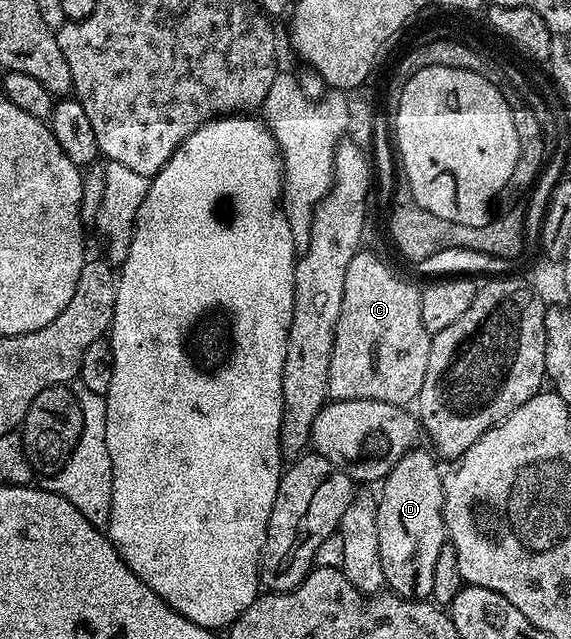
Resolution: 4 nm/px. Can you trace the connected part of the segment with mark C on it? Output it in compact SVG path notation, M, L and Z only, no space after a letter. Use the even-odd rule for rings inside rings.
M360 252L353 256L353 260L349 260L349 268L345 268L345 297L341 300L341 316L337 320L337 328L335 329L335 339L333 340L333 352L329 360L329 384L327 385L328 395L334 401L341 400L385 400L389 404L397 404L398 406L407 406L414 403L418 399L421 392L421 384L425 384L425 368L429 368L429 348L431 347L432 335L425 328L425 324L421 324L421 300L419 295L420 287L417 285L410 286L403 278L398 278L381 259L375 254L366 254ZM419 345L419 355L416 358L395 358L391 362L391 358L387 355L387 350L399 350L402 346Z

